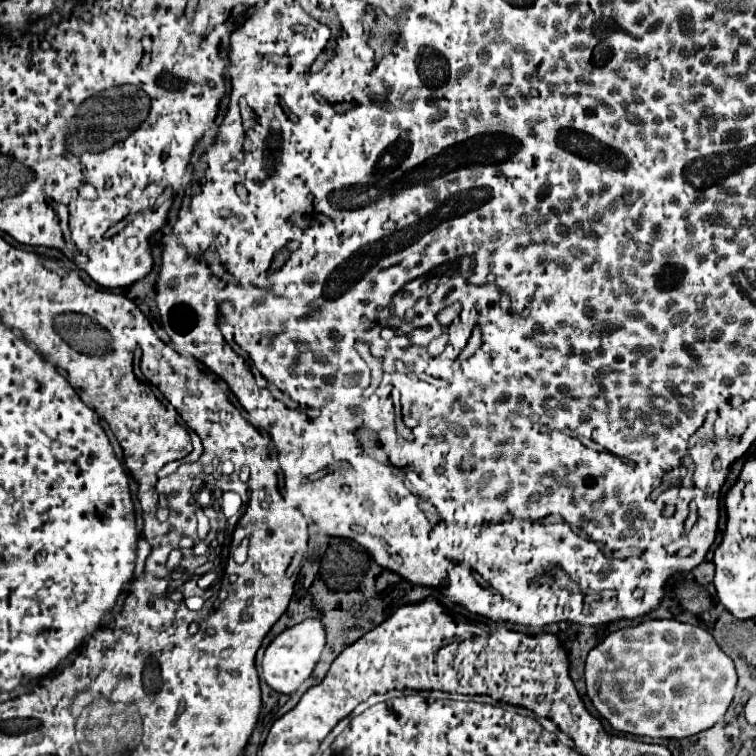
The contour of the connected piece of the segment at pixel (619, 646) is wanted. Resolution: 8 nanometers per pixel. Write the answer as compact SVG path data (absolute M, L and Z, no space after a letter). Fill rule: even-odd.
M666 619L620 629L594 647L586 659L586 689L592 705L612 729L638 737L686 739L714 727L734 699L736 681L732 659L718 647L708 631Z

